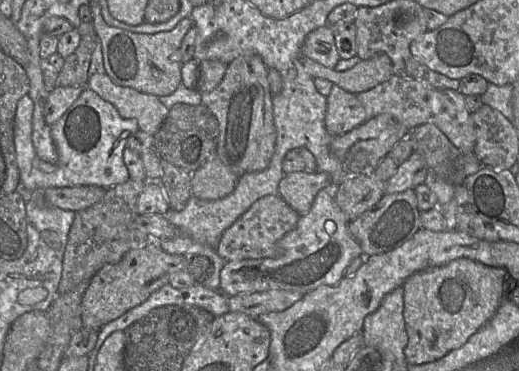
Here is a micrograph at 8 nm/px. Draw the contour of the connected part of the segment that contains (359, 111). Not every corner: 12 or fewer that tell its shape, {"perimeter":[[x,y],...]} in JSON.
{"perimeter":[[333,84],[325,127],[343,135],[368,120],[356,94]]}

